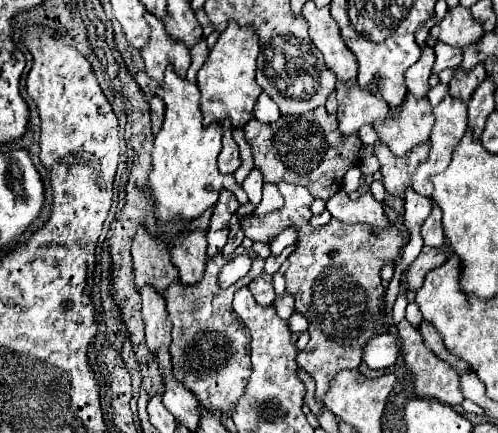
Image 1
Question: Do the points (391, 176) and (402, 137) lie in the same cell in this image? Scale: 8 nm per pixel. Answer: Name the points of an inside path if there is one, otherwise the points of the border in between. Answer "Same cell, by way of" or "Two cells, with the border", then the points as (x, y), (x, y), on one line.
Two cells, with the border (380, 142), (386, 144), (394, 156), (399, 156), (400, 158), (409, 156), (415, 147), (421, 147), (422, 144), (429, 143)

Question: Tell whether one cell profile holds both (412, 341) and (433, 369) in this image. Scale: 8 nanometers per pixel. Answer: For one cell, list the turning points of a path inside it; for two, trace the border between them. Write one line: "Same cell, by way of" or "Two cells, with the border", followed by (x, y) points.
Same cell, by way of (415, 366)

